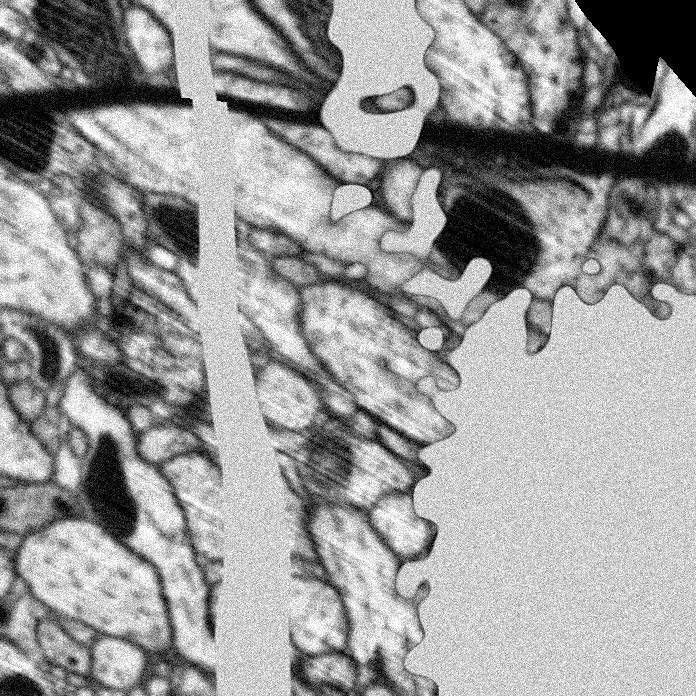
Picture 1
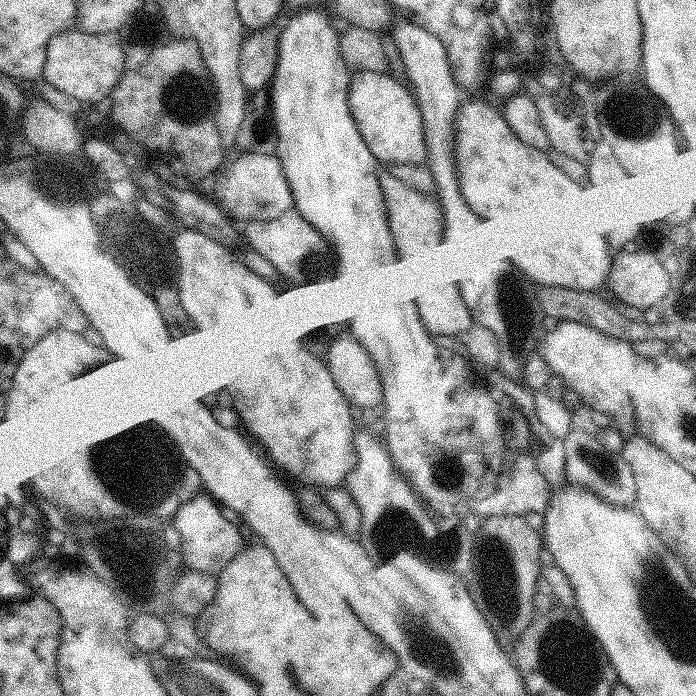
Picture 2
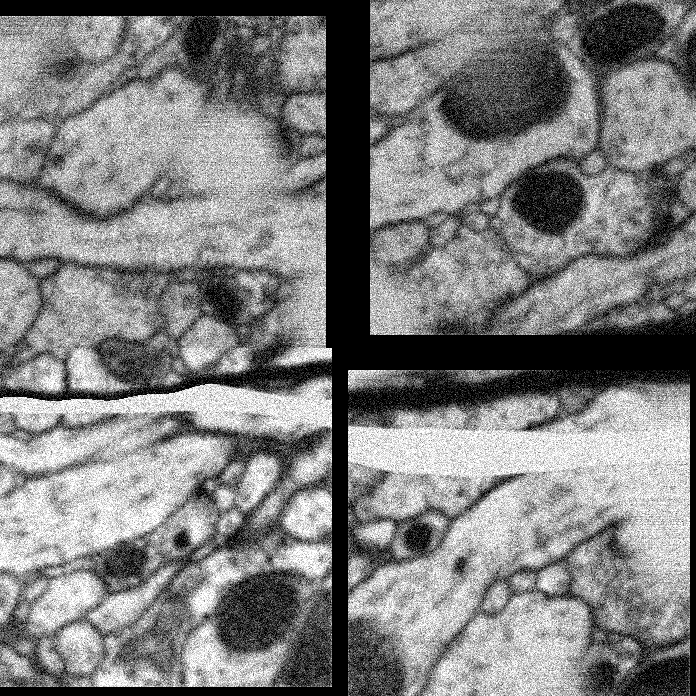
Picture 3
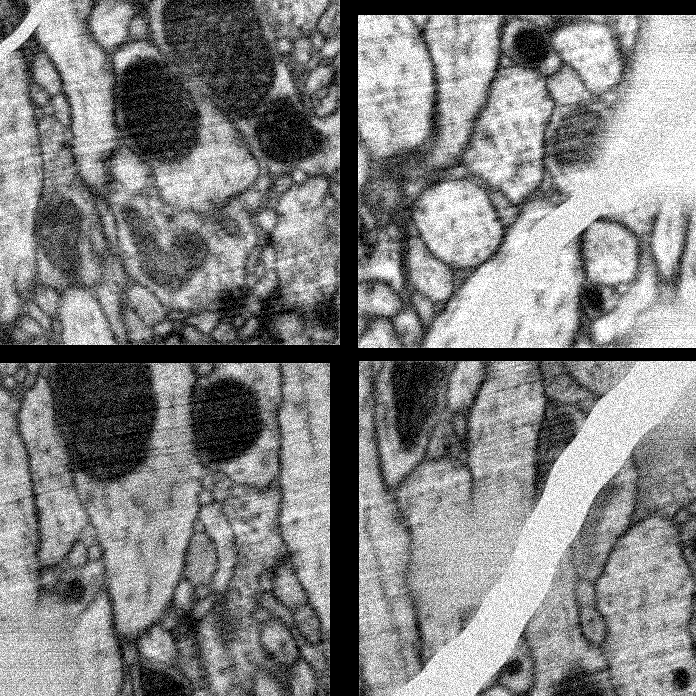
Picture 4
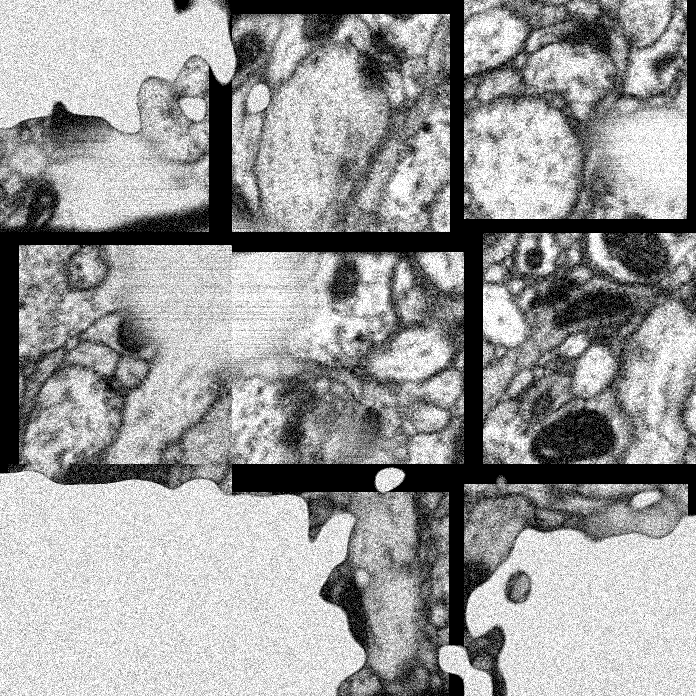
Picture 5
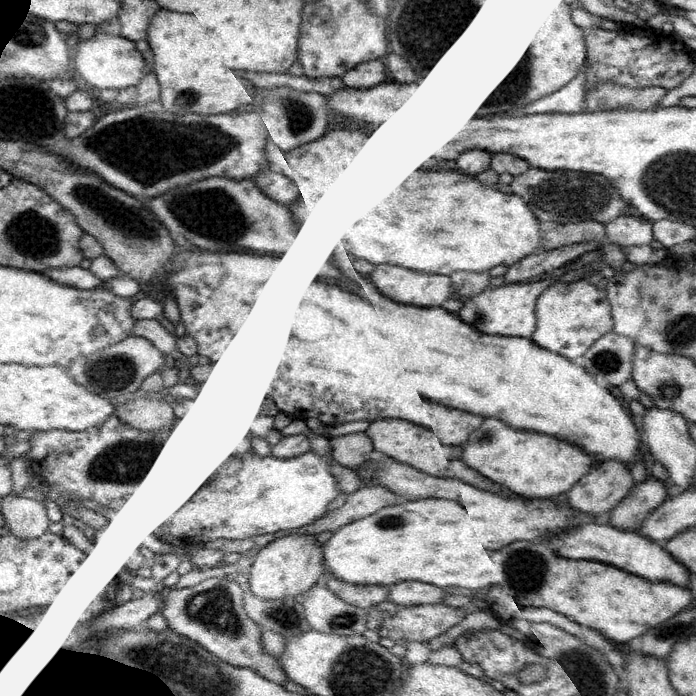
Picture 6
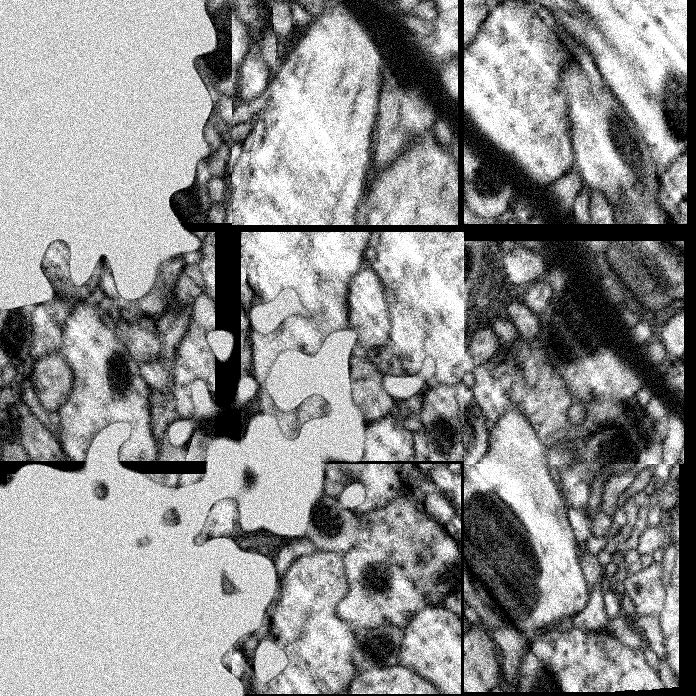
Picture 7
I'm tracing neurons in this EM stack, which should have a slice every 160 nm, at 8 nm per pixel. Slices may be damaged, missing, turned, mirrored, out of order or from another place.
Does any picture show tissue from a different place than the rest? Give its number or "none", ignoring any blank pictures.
5

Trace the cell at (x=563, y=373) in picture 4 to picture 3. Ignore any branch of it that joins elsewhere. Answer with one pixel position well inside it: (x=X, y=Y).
(x=647, y=595)

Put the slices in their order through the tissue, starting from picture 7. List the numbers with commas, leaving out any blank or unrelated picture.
7, 6, 2, 1, 4, 3

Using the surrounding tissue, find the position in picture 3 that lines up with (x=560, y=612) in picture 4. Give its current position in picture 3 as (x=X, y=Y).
(x=485, y=569)

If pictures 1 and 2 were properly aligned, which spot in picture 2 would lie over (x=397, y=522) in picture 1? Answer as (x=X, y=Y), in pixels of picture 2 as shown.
(x=275, y=182)

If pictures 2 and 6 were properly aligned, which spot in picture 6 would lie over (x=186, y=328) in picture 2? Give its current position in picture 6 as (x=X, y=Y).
(x=505, y=183)

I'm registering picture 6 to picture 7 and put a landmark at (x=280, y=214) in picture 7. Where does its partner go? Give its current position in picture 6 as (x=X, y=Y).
(x=336, y=363)

